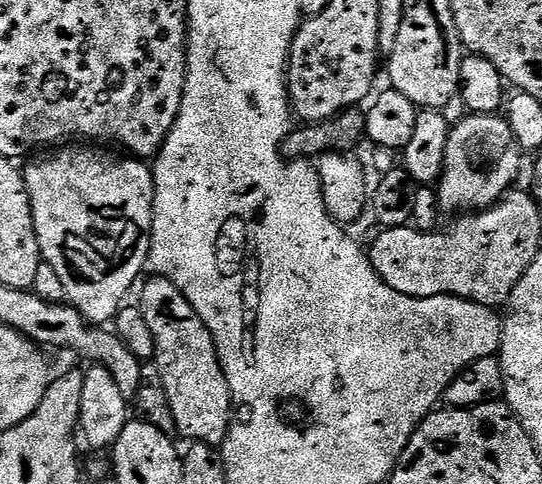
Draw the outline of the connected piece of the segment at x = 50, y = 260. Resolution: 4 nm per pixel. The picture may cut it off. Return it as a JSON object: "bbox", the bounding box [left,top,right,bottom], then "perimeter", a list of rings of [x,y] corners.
{"bbox":[23,143,155,327],"perimeter":[[[81,143],[70,145],[73,145],[70,149],[54,148],[46,152],[49,153],[46,157],[34,156],[28,162],[30,165],[23,169],[25,186],[29,192],[42,262],[55,267],[59,280],[63,282],[65,301],[79,310],[89,324],[105,327],[126,304],[125,296],[132,291],[133,284],[135,289],[137,276],[146,272],[149,263],[155,203],[153,171],[144,160],[129,155],[112,157],[101,147],[84,149]]]}

